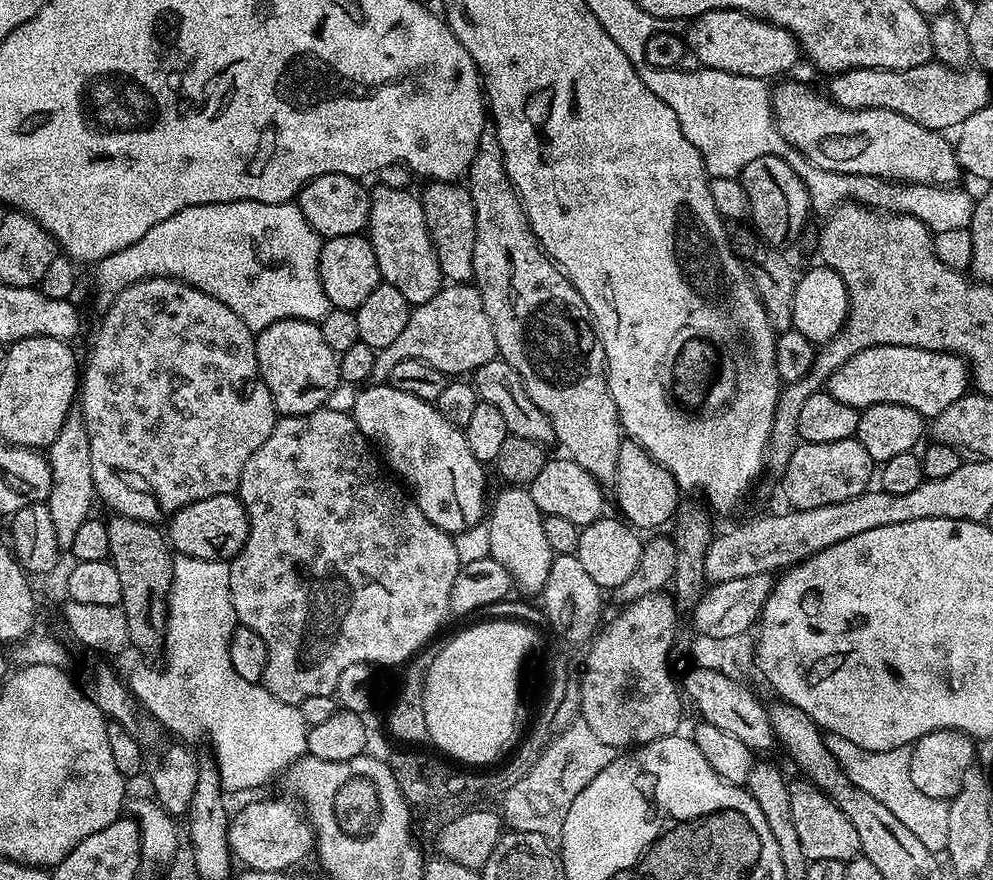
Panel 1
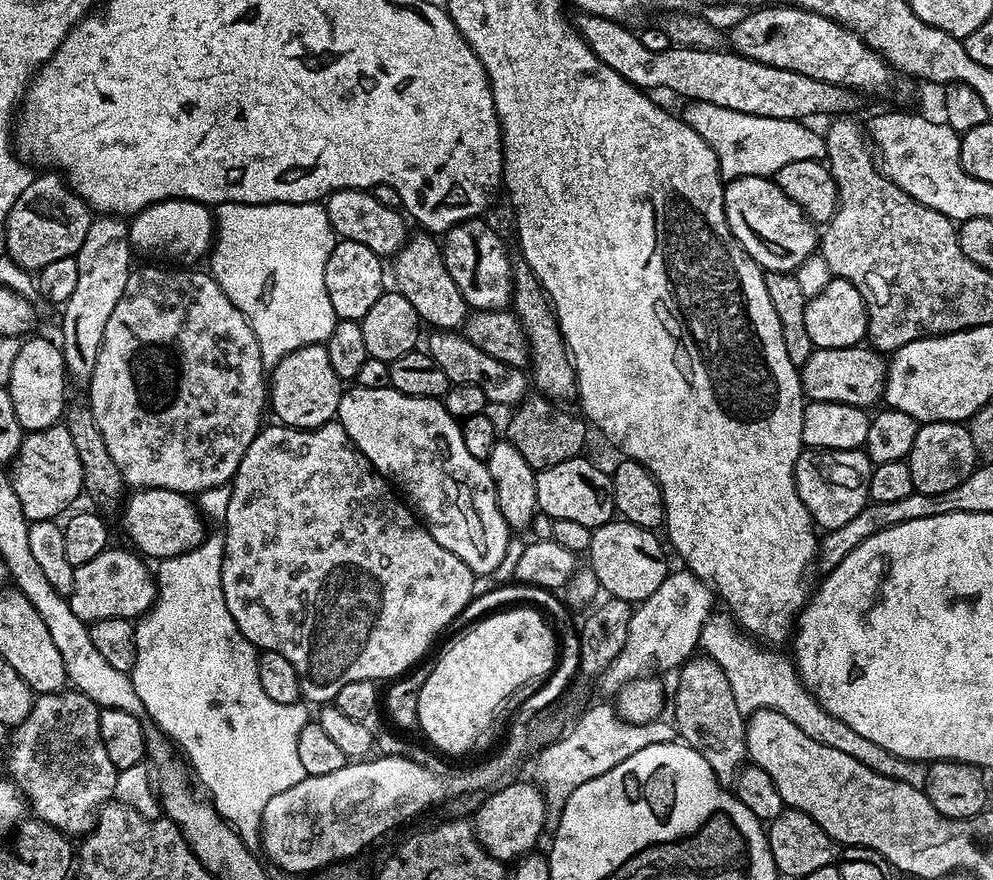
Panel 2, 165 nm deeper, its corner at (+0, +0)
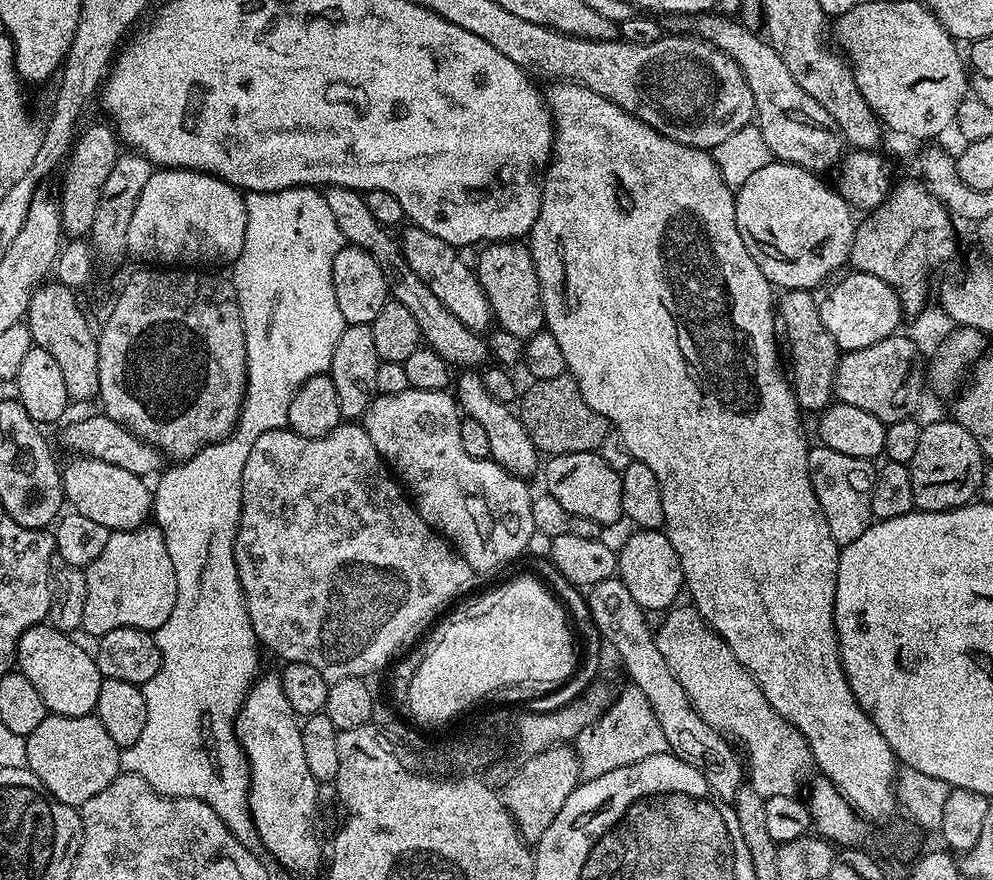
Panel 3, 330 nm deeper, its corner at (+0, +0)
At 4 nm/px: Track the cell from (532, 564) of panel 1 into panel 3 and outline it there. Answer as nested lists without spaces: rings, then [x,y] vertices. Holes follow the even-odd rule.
[[[476,370],[461,371],[454,380],[454,399],[462,409],[464,416],[474,418],[486,430],[490,441],[490,459],[500,464],[507,472],[515,472],[521,478],[531,477],[531,472],[541,463],[541,453],[536,451],[530,434],[526,434],[526,426],[519,415],[509,405],[498,402],[486,390],[483,375]]]

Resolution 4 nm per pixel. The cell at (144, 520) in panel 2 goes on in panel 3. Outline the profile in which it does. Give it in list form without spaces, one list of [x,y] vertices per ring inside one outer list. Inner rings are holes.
[[[88,457],[74,458],[70,464],[64,464],[62,479],[64,498],[71,511],[82,514],[82,518],[91,518],[113,532],[125,532],[145,525],[152,510],[152,492],[146,485],[145,477],[130,474],[114,462],[102,462]]]

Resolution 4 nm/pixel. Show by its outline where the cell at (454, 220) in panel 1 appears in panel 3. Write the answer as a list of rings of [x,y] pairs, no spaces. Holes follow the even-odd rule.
[[[499,241],[481,247],[479,252],[480,257],[474,260],[474,271],[490,302],[495,323],[503,331],[527,342],[531,336],[538,334],[545,327],[544,308],[541,306],[541,284],[538,282],[531,249],[519,241]]]

